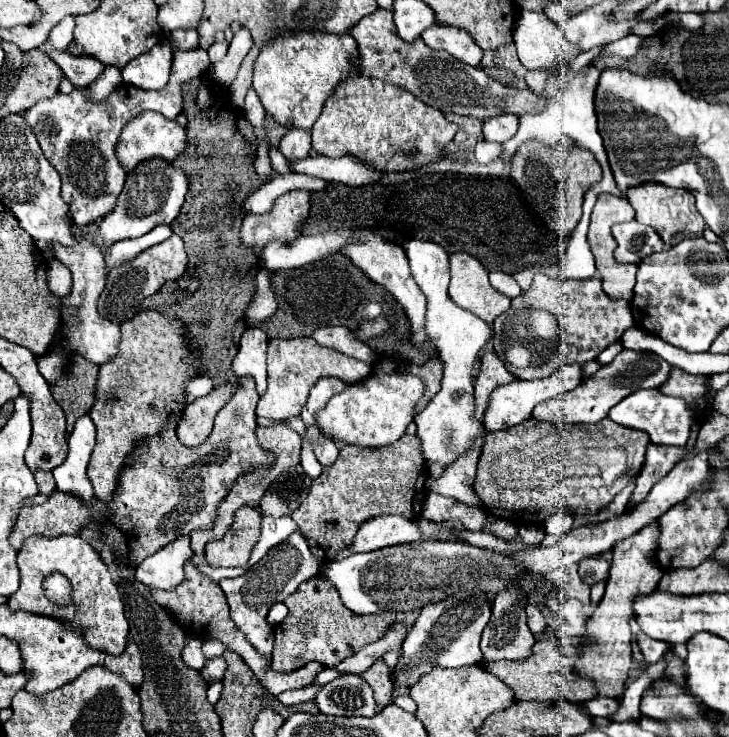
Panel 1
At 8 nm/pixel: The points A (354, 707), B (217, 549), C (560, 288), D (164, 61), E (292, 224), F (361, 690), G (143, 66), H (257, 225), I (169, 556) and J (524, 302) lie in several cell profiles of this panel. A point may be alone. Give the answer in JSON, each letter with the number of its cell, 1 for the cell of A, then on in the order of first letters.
{"A":1,"B":2,"C":3,"D":4,"E":5,"F":1,"G":4,"H":5,"I":6,"J":3}

